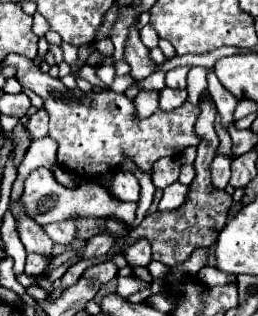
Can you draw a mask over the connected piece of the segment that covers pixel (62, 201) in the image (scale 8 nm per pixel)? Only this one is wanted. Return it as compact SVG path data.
M38 167L34 169L26 181L24 181L24 193L22 193L22 203L24 203L24 211L30 219L34 219L38 225L48 225L48 223L56 223L56 221L68 221L68 219L76 219L76 217L114 217L118 221L122 221L124 225L132 225L134 221L134 213L136 213L136 205L124 205L124 203L114 203L112 207L106 207L106 199L112 199L108 195L108 191L104 187L100 187L100 183L82 183L78 189L68 189L60 183L56 183L54 175L50 169Z

